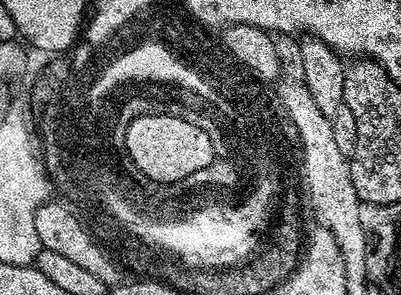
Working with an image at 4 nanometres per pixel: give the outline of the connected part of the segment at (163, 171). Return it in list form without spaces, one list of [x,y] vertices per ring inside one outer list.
[[[168,114],[165,120],[140,120],[128,131],[130,158],[142,174],[158,183],[173,184],[211,162],[212,145],[200,136],[191,119]]]

